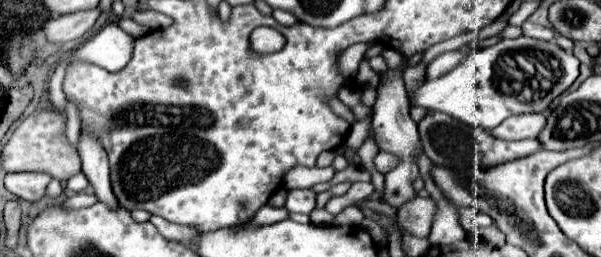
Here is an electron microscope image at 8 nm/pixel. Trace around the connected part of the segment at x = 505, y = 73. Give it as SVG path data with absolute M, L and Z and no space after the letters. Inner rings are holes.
M521 36L517 40L503 40L495 46L483 48L483 50L473 50L457 68L453 68L445 76L439 76L437 80L425 80L415 92L409 94L409 104L445 112L445 114L457 118L459 122L471 124L481 130L493 130L511 114L545 112L549 108L549 102L553 98L557 98L563 90L567 90L573 84L573 80L579 76L579 62L571 52L559 50L551 44L545 46L545 44L547 42L539 42L539 40ZM515 54L523 54L523 56L543 54L543 58L555 56L559 68L547 72L549 84L551 84L549 76L553 76L553 88L549 88L549 92L541 92L541 84L533 86L531 80L525 76L525 72L515 64ZM521 80L525 82L525 88L523 88Z

